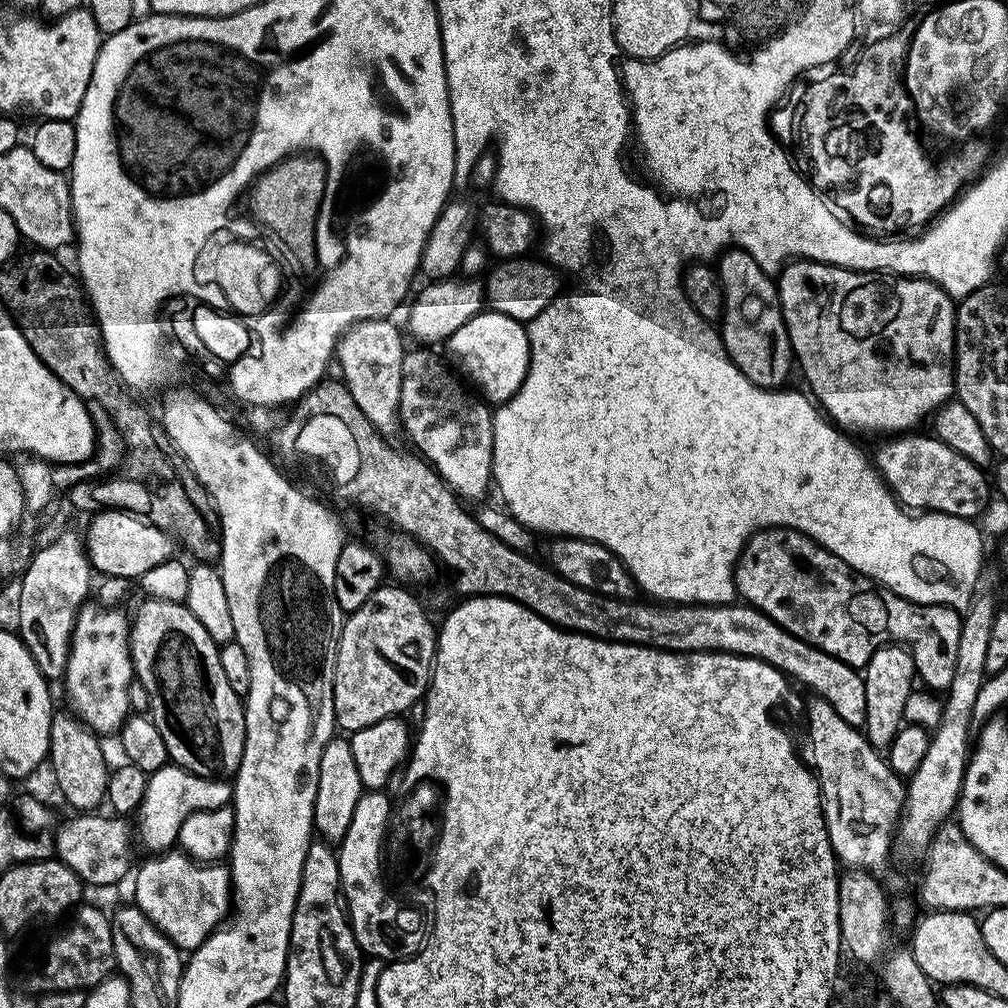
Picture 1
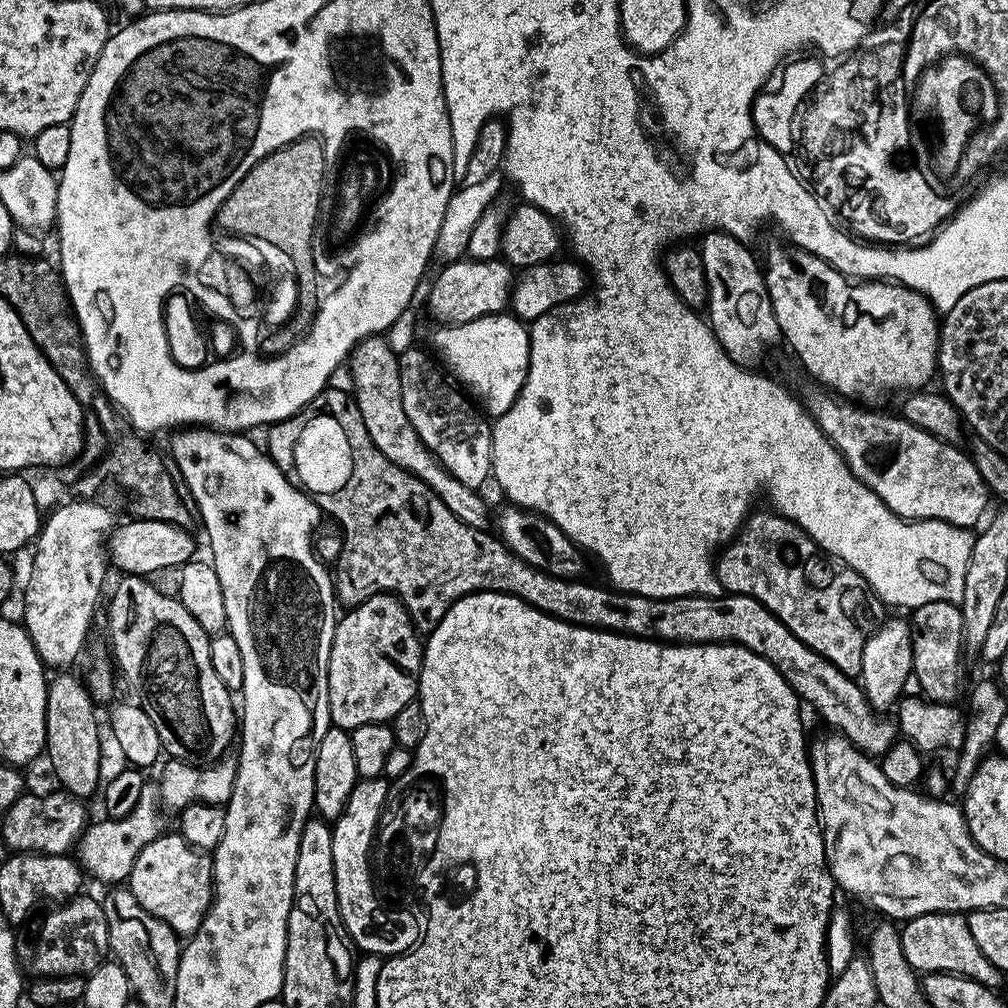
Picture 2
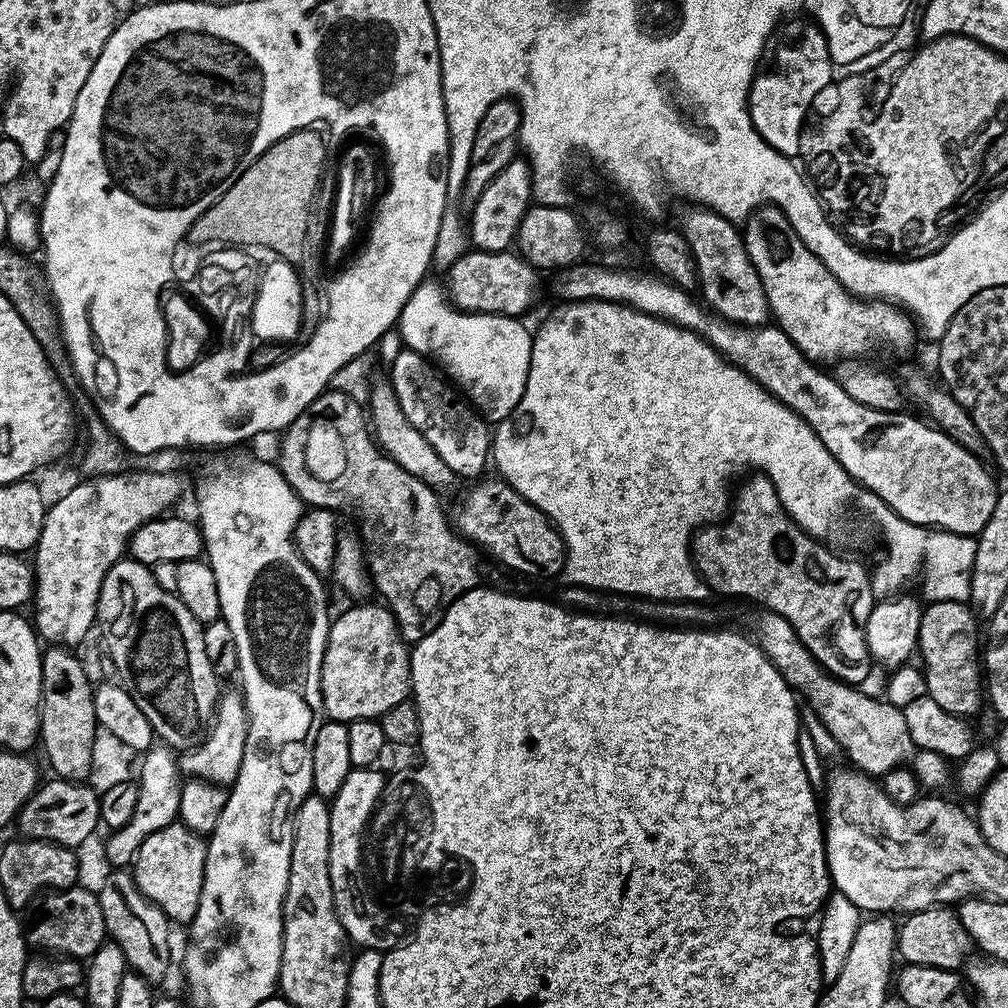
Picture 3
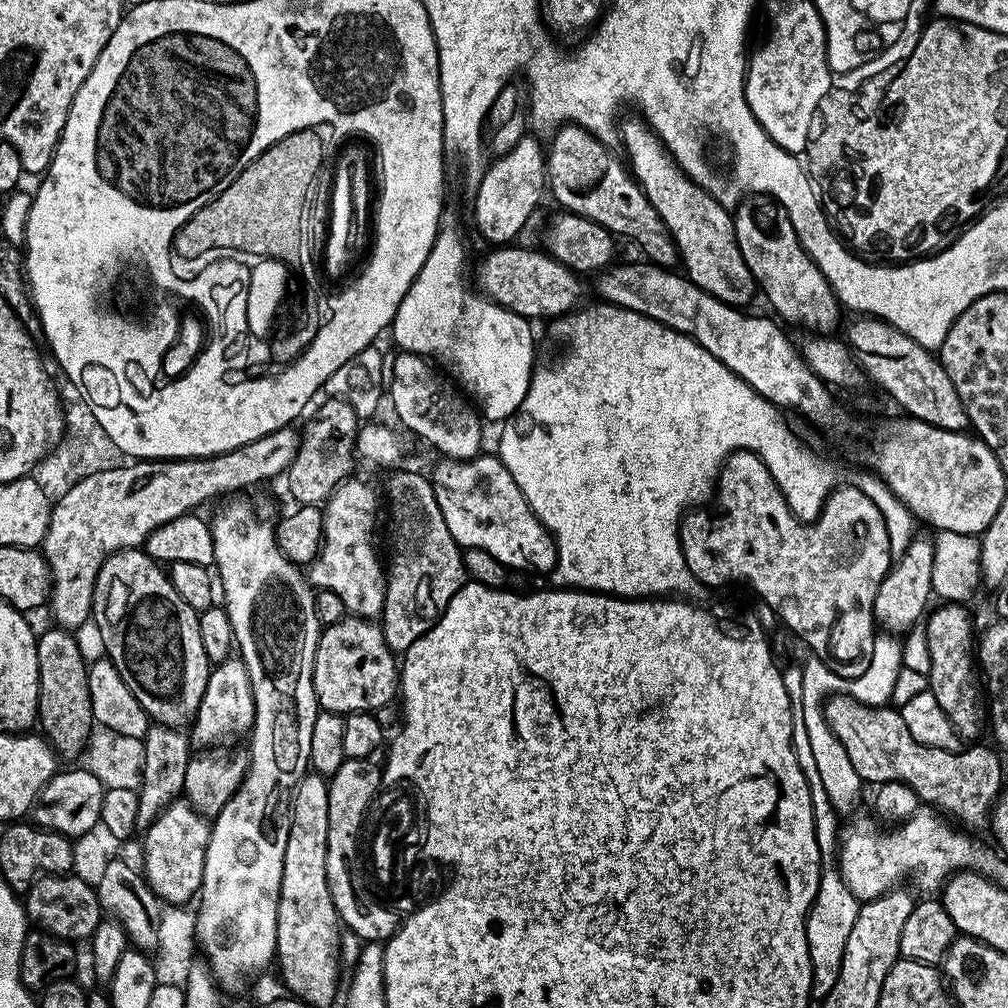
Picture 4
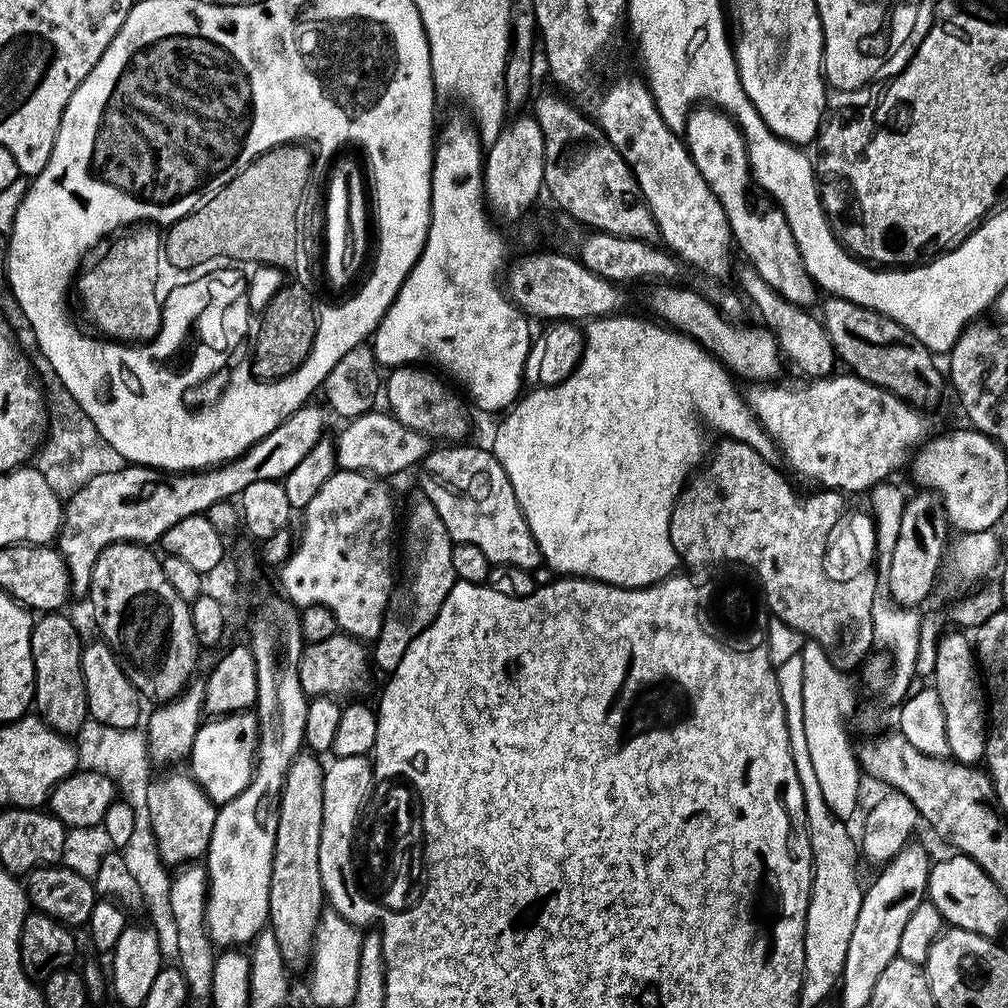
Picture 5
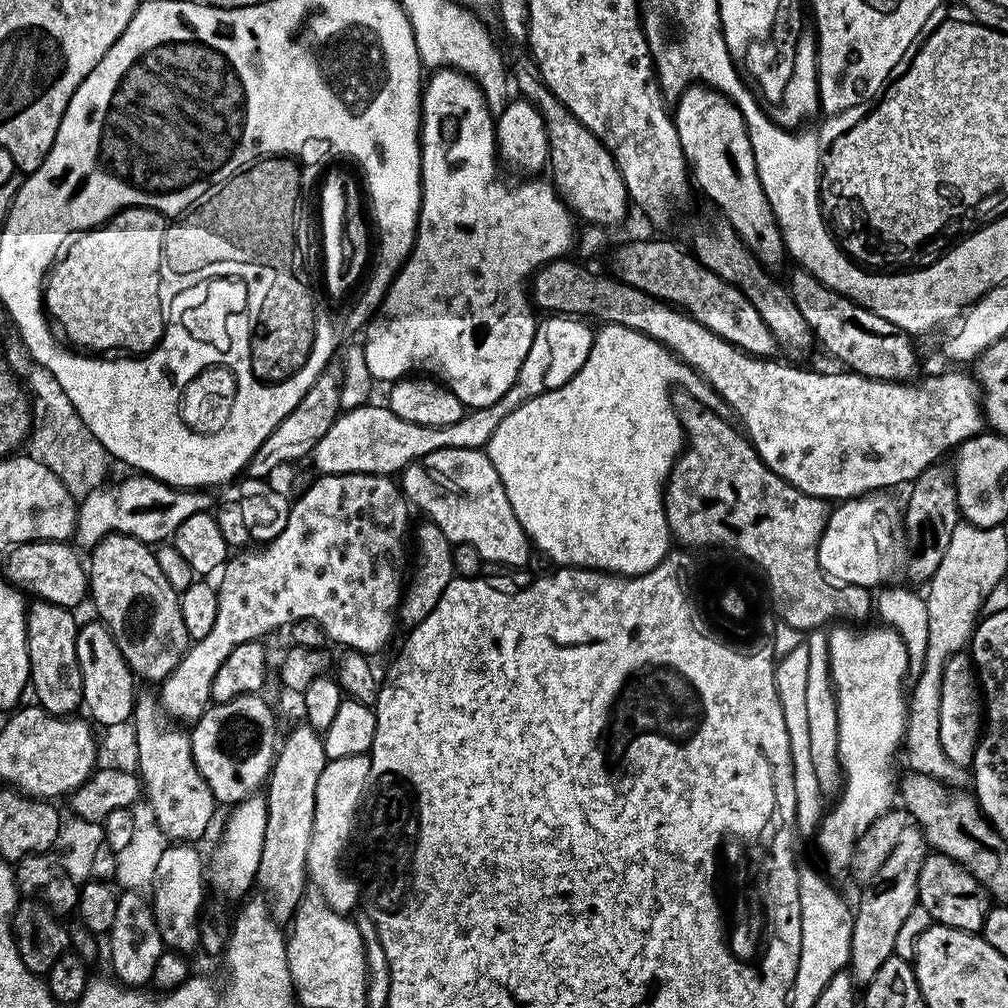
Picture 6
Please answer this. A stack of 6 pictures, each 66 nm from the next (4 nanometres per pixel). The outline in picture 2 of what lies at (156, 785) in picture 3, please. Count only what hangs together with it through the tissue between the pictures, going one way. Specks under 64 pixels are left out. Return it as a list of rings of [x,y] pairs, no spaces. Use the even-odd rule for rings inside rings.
[[[152,782],[145,783],[144,789],[142,790],[142,798],[138,798],[138,806],[134,806],[134,810],[130,810],[130,814],[124,817],[123,820],[113,820],[111,818],[100,818],[100,821],[95,824],[95,822],[89,823],[86,828],[86,841],[88,840],[88,868],[86,864],[86,872],[89,877],[93,879],[98,879],[107,886],[120,886],[127,881],[130,870],[134,870],[134,858],[138,858],[138,854],[142,854],[142,850],[150,842],[154,842],[154,838],[158,838],[165,831],[164,828],[164,816],[160,813],[160,796],[156,793],[156,788],[152,785]]]

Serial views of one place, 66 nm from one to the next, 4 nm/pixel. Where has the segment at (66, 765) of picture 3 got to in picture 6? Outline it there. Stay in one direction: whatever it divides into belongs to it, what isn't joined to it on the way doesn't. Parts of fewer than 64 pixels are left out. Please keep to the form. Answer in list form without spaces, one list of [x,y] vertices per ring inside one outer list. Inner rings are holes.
[[[36,600],[29,603],[26,608],[28,621],[26,622],[26,646],[30,658],[30,692],[33,692],[35,703],[45,708],[55,716],[72,716],[81,711],[84,703],[82,694],[82,670],[78,666],[78,646],[76,645],[76,634],[78,631],[78,620],[73,613],[62,606],[54,606],[45,600]]]

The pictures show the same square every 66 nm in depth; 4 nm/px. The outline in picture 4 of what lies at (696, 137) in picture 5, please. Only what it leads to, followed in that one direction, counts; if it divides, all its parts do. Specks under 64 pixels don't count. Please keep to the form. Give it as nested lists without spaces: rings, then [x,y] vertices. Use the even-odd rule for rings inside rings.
[[[763,194],[749,195],[734,208],[734,219],[742,258],[756,279],[762,296],[772,303],[773,310],[777,312],[775,315],[781,321],[789,320],[792,324],[812,328],[808,330],[816,334],[831,333],[841,309],[837,301],[830,298],[828,279],[808,255],[807,248],[802,246],[788,212],[780,205],[780,201]]]

